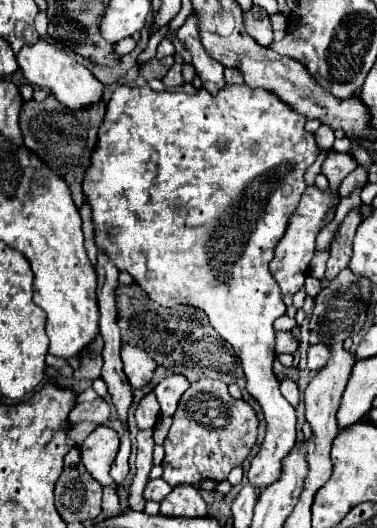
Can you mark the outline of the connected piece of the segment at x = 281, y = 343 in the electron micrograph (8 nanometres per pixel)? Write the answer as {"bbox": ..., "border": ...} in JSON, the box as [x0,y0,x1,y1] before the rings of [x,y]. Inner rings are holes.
{"bbox":[275,332,297,354],"border":[[[275,332],[275,354],[283,354],[289,352],[293,354],[297,350],[297,340],[293,338],[291,332]]]}

